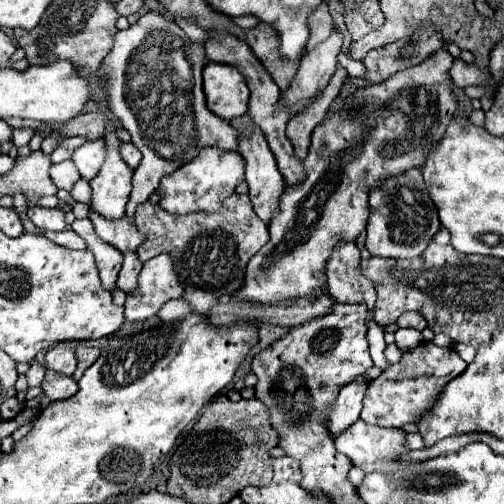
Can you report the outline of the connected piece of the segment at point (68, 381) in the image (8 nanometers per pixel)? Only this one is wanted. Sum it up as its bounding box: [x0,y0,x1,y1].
[42,369,78,401]

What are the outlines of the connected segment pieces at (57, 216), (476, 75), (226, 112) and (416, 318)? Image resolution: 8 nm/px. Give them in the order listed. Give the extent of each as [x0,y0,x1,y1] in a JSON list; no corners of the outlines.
[[28,207,64,231],[450,59,488,87],[204,63,248,121],[398,313,426,329]]

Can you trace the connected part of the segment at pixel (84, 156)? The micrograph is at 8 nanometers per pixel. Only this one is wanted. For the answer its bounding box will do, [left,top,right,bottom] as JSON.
[72,139,106,181]

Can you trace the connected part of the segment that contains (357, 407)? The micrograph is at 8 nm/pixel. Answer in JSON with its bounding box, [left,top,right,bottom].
[328,375,368,435]

